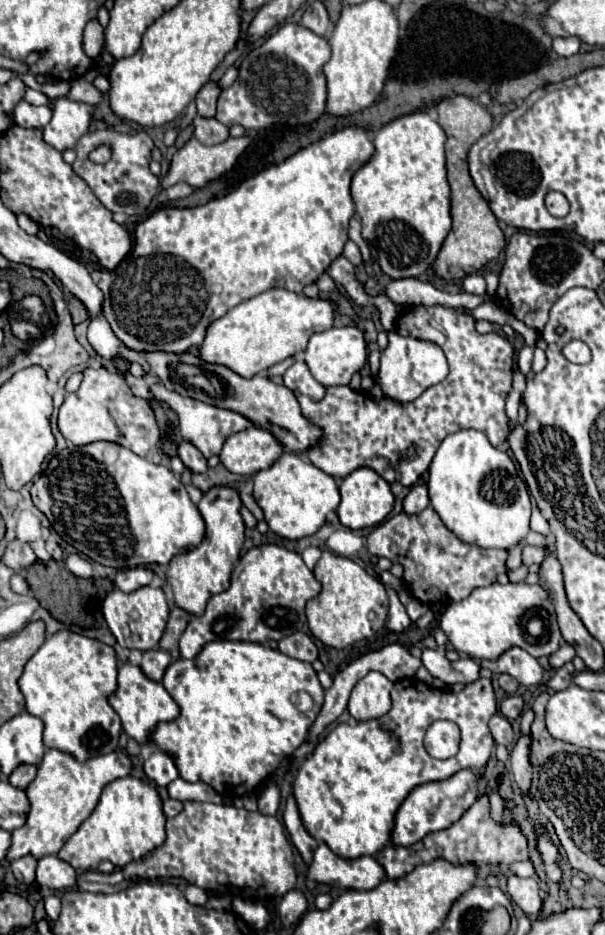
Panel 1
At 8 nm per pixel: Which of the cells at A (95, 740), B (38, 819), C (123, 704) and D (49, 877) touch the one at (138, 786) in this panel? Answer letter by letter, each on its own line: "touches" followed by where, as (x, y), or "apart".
A: apart
B: touches (92, 811)
C: apart
D: touches (67, 863)

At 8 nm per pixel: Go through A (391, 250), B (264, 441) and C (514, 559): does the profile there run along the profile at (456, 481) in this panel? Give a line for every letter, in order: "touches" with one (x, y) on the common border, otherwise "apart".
A: apart
B: apart
C: touches (516, 543)

